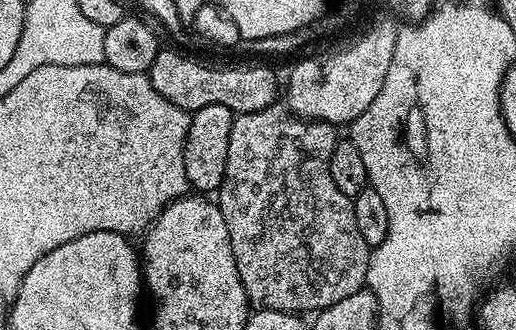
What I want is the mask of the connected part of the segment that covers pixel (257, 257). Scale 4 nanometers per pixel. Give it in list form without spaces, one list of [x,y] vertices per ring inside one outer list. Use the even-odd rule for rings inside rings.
[[[283,106],[240,112],[229,134],[229,158],[217,203],[229,226],[229,242],[252,309],[318,314],[324,308],[364,291],[371,249],[357,230],[352,197],[341,194],[329,174],[329,158],[341,136],[336,125],[304,120]]]

